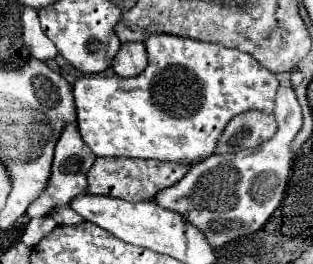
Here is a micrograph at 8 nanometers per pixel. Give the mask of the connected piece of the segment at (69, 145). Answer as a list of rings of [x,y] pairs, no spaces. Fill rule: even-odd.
[[[76,122],[68,124],[56,144],[56,152],[54,152],[54,162],[52,162],[52,172],[48,178],[46,188],[42,190],[42,194],[38,198],[32,200],[32,204],[26,210],[28,218],[42,218],[48,216],[52,210],[70,204],[78,194],[84,194],[88,182],[86,182],[86,172],[90,170],[90,166],[94,164],[96,156],[88,150],[88,146],[84,146],[84,140],[80,138],[78,130],[76,130]]]

